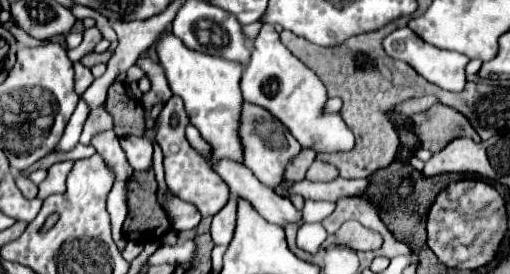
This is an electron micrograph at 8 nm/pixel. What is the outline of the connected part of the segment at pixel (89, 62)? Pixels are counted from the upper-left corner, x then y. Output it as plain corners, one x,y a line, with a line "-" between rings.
105,51
101,54
97,54
92,52
86,56
84,56
80,61
83,65
88,68
92,68
95,64
98,63
107,63
109,59
112,57
113,53
109,51

